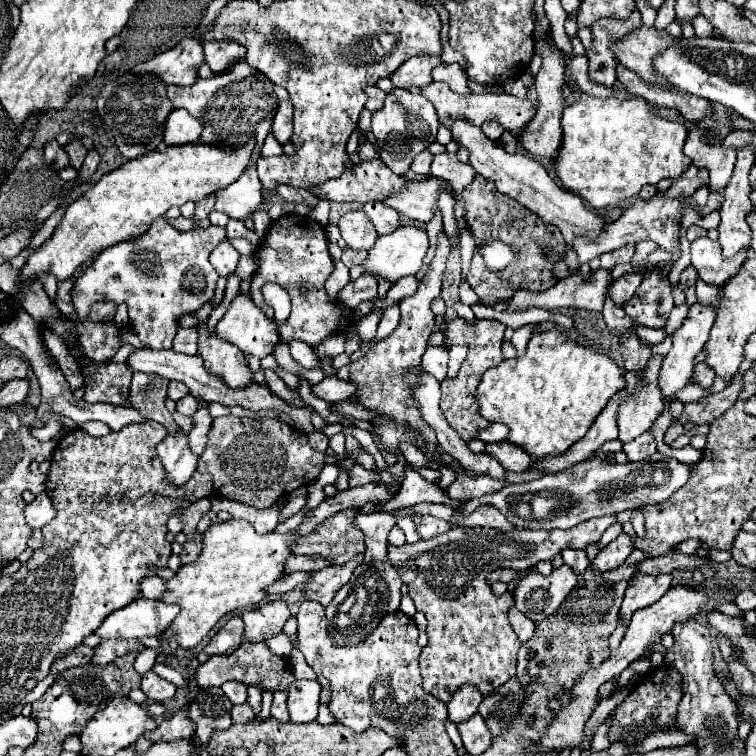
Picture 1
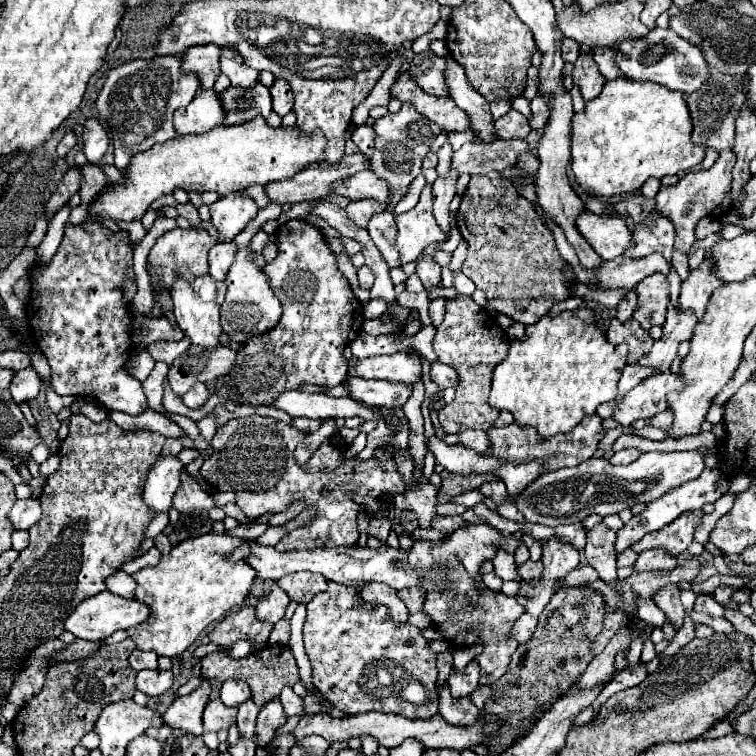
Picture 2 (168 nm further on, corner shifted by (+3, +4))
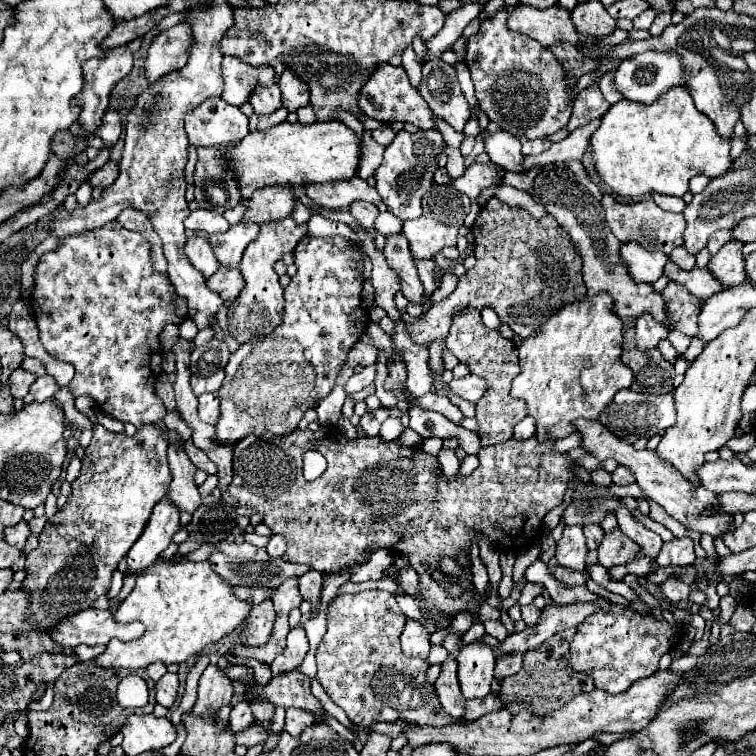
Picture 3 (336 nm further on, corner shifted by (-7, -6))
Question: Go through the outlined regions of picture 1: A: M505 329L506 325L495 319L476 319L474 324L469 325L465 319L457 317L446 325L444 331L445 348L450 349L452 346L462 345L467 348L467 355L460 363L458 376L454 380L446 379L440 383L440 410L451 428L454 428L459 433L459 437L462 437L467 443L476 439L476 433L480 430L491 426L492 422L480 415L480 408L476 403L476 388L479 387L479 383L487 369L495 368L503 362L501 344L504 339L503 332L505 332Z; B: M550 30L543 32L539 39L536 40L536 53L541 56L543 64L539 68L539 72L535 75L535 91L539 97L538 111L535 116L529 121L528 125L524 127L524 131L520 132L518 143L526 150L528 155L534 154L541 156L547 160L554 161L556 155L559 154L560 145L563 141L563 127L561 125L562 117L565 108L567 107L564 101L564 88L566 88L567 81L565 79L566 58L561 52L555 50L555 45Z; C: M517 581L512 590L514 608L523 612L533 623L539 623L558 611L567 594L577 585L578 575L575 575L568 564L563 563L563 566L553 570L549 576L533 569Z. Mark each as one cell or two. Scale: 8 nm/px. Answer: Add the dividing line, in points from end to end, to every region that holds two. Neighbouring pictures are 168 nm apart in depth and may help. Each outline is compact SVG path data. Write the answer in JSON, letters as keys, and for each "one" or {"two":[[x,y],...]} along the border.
{"A":"one","B":"one","C":"one"}

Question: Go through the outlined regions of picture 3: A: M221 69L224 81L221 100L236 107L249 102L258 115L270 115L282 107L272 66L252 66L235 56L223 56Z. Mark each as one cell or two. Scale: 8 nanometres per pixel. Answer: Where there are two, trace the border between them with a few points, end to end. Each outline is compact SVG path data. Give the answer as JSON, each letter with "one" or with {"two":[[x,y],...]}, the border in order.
{"A":{"two":[[276,85],[259,88],[249,97],[249,101]]}}

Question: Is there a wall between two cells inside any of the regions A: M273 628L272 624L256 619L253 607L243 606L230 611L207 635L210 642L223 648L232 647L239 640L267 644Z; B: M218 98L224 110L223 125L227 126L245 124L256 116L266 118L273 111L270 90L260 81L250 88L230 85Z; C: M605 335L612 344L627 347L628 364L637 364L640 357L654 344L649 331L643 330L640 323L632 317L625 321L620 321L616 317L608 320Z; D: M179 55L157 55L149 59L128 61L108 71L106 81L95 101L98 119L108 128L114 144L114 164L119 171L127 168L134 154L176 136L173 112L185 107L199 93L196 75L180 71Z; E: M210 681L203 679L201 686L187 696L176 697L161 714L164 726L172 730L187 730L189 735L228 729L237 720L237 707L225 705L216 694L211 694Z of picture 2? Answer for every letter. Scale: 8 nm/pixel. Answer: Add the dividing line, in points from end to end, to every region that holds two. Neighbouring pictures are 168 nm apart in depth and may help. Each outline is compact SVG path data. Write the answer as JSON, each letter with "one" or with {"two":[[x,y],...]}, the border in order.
{"A":"one","B":"one","C":"one","D":"one","E":{"two":[[209,696],[202,710],[201,722],[203,731]]}}

